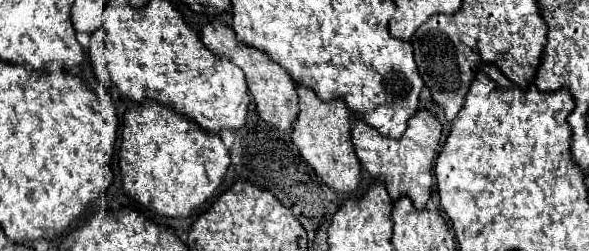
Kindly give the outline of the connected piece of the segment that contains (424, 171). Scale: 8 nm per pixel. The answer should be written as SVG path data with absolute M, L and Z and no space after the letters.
M419 109L407 125L407 131L401 139L389 139L377 133L371 125L367 125L363 119L355 119L351 129L351 139L355 145L355 153L361 161L361 165L369 171L369 175L375 179L381 179L387 187L387 193L391 199L399 199L401 195L407 195L417 209L423 209L427 199L431 197L431 185L433 185L433 163L439 149L439 137L441 137L441 123L429 109Z

